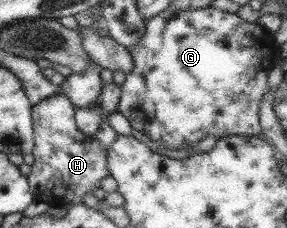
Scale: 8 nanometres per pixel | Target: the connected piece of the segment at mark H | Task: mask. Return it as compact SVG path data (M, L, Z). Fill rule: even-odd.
M59 92L40 100L32 106L31 120L34 140L32 156L34 161L26 179L33 200L36 202L45 202L48 205L62 205L64 207L81 203L82 196L87 193L92 194L91 189L99 187L99 181L108 175L106 151L102 149L94 136L83 134L76 127L74 121L75 109L71 101Z

